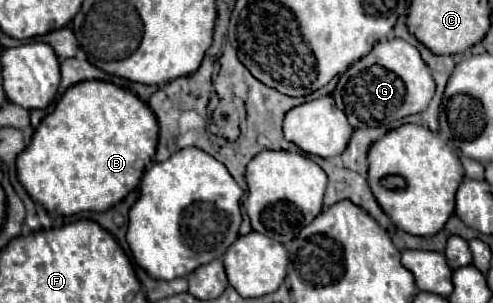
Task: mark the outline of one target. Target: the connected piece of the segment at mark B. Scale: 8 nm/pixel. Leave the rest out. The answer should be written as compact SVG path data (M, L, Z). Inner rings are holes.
M81 81L65 91L55 111L37 127L29 147L17 157L17 179L31 199L49 213L75 215L81 211L107 211L137 189L141 173L153 161L157 135L159 125L153 111L135 93L107 81Z

